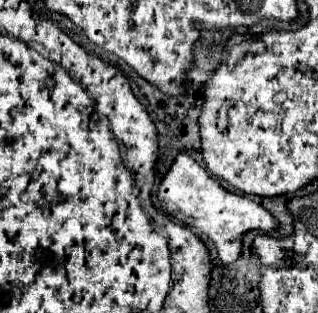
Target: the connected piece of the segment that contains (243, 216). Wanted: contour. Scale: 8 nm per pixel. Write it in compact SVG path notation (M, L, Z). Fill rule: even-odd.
M183 152L177 156L173 168L161 180L157 198L165 214L193 228L195 232L209 236L215 242L223 264L231 264L233 260L237 260L237 256L241 256L241 244L245 232L249 230L271 232L279 228L279 222L261 204L245 196L227 192L217 180L209 176L209 172L201 164L197 164L191 156Z

